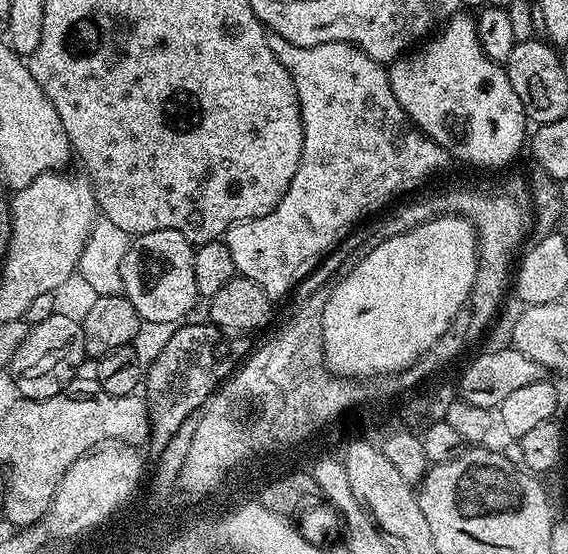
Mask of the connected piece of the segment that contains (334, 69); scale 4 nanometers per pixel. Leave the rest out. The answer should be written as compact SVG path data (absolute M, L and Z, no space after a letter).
M274 32L268 33L267 43L273 56L285 64L297 88L303 121L303 155L297 176L293 176L293 184L289 184L277 208L263 218L233 224L227 230L225 241L236 271L253 280L265 296L279 300L286 299L303 278L313 273L324 257L342 243L345 235L367 218L370 210L389 201L398 190L411 190L430 174L445 169L449 155L411 121L401 104L397 104L384 63L373 60L353 43L298 46Z

